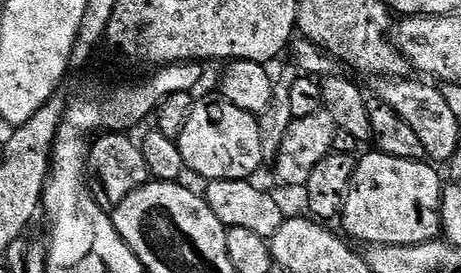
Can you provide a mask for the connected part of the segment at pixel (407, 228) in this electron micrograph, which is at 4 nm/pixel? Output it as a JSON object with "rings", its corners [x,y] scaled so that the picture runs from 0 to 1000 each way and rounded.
{"rings":[[[803,549],[787,586],[779,582],[768,604],[768,634],[764,637],[764,681],[755,696],[755,725],[746,740],[746,769],[738,795],[738,821],[751,832],[748,861],[761,883],[787,879],[787,897],[805,894],[926,894],[931,879],[952,875],[959,842],[959,696],[963,659],[950,648],[952,623],[939,597],[918,593],[911,586],[879,586],[876,579],[850,579],[842,564],[818,549]]]}

